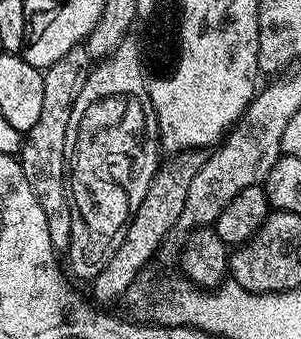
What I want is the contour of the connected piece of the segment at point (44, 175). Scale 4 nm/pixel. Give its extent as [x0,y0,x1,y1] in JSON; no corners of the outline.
[20,46,92,253]

